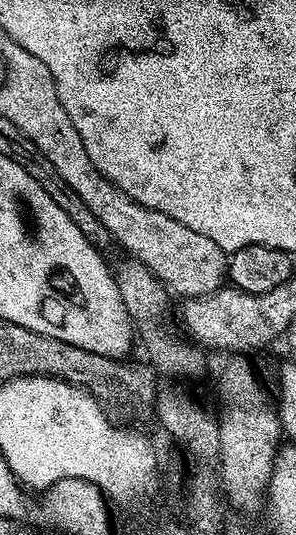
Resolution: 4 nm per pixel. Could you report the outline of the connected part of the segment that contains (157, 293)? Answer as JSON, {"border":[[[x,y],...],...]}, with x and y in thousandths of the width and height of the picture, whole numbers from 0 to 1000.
{"border":[[[436,479],[416,484],[399,505],[392,497],[382,514],[405,538],[405,561],[419,561],[419,576],[432,583],[449,615],[493,645],[493,662],[507,667],[503,682],[537,701],[564,699],[574,707],[669,707],[693,692],[699,697],[703,669],[693,669],[699,664],[639,637],[588,639],[584,628],[574,626],[574,563],[581,563],[574,544],[486,493]]]}

